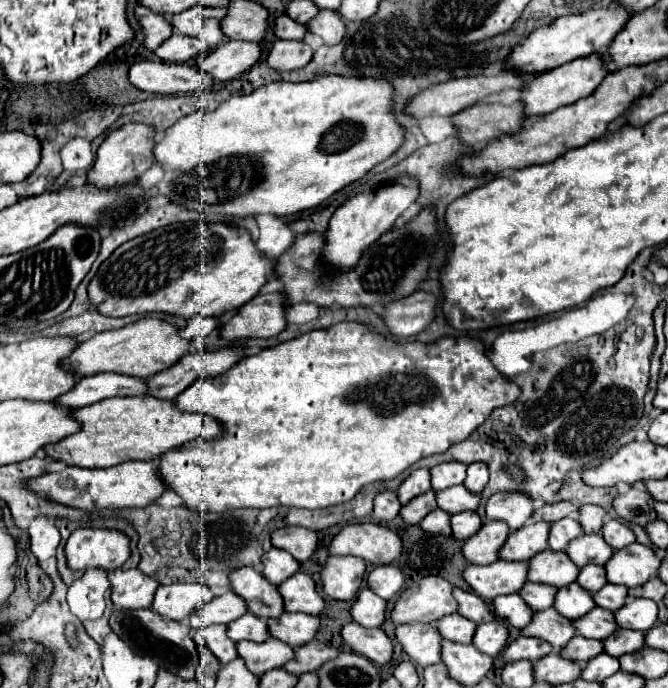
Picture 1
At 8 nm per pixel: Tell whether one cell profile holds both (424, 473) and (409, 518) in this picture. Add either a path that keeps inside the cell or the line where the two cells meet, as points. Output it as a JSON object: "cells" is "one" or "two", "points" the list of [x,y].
{"cells":"two","points":[[403,505],[408,504],[416,496],[420,496],[420,494],[424,494],[424,492],[428,492],[431,489]]}

